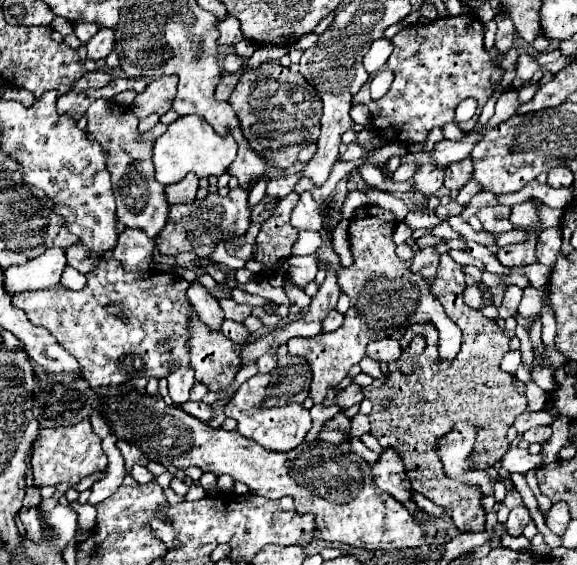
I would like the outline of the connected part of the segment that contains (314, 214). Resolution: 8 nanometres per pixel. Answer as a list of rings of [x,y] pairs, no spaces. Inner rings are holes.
[[[303,192],[299,196],[299,202],[295,206],[295,210],[291,212],[291,226],[299,228],[299,230],[319,230],[319,224],[323,224],[325,212],[323,212],[323,204],[315,202],[311,192]]]

